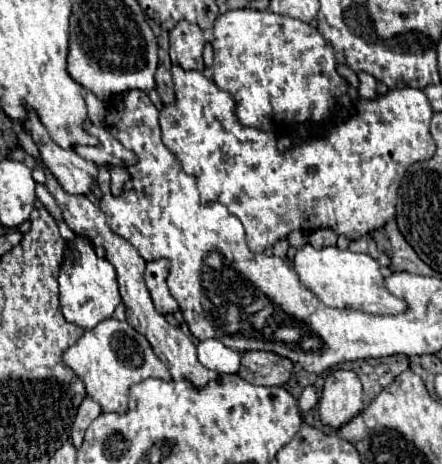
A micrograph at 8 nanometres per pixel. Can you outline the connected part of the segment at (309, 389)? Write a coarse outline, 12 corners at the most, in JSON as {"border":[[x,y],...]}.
{"border":[[307,386],[298,401],[308,413],[318,403],[316,388]]}

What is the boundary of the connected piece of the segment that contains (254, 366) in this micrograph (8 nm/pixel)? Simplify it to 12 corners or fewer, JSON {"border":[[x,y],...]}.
{"border":[[275,352],[241,354],[239,376],[283,386],[293,362]]}

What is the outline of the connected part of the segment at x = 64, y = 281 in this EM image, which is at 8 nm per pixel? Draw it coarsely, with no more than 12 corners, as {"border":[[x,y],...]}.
{"border":[[85,236],[65,242],[59,300],[83,330],[121,304],[117,272]]}

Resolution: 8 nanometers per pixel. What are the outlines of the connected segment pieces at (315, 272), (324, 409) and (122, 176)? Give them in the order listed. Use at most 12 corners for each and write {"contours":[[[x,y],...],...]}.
{"contours":[[[295,252],[301,284],[329,308],[397,314],[369,254]],[[331,370],[319,400],[337,430],[365,408],[357,374]],[[115,166],[111,172],[111,190],[121,194],[125,180],[127,170]]]}

